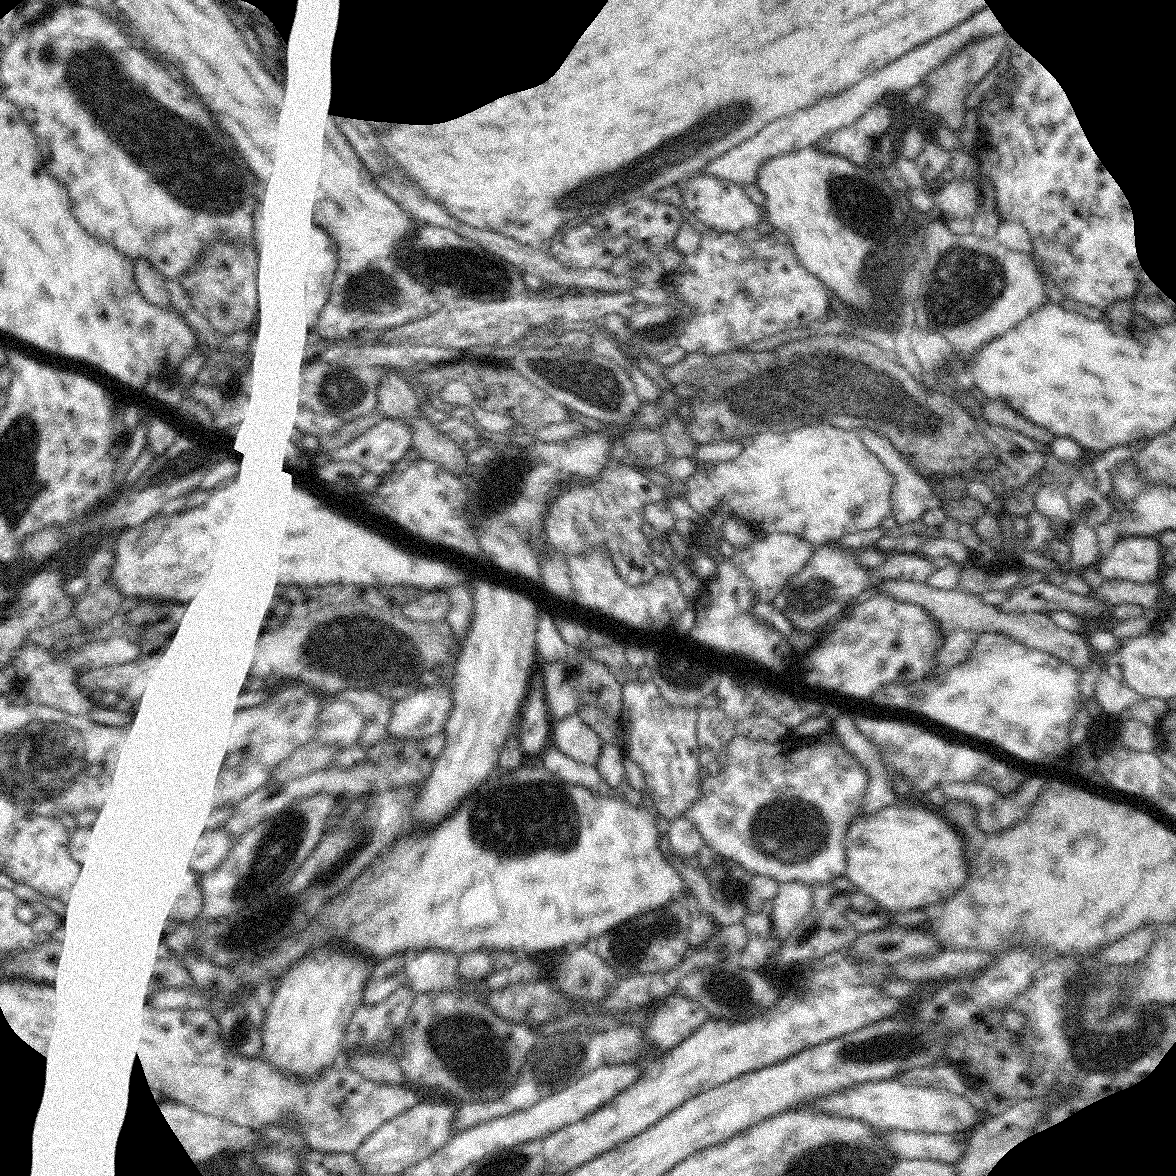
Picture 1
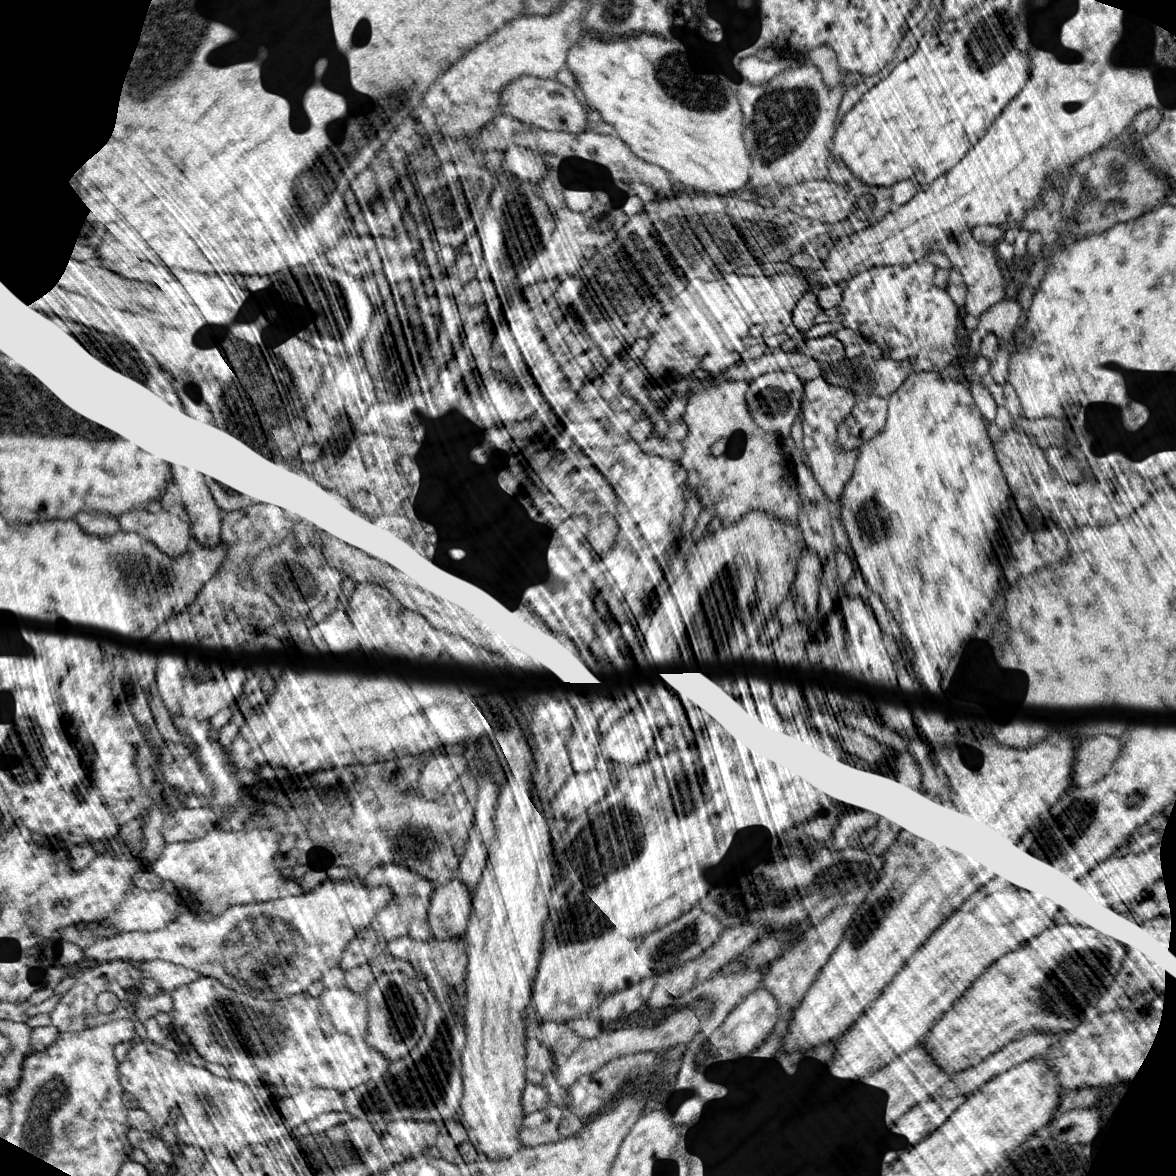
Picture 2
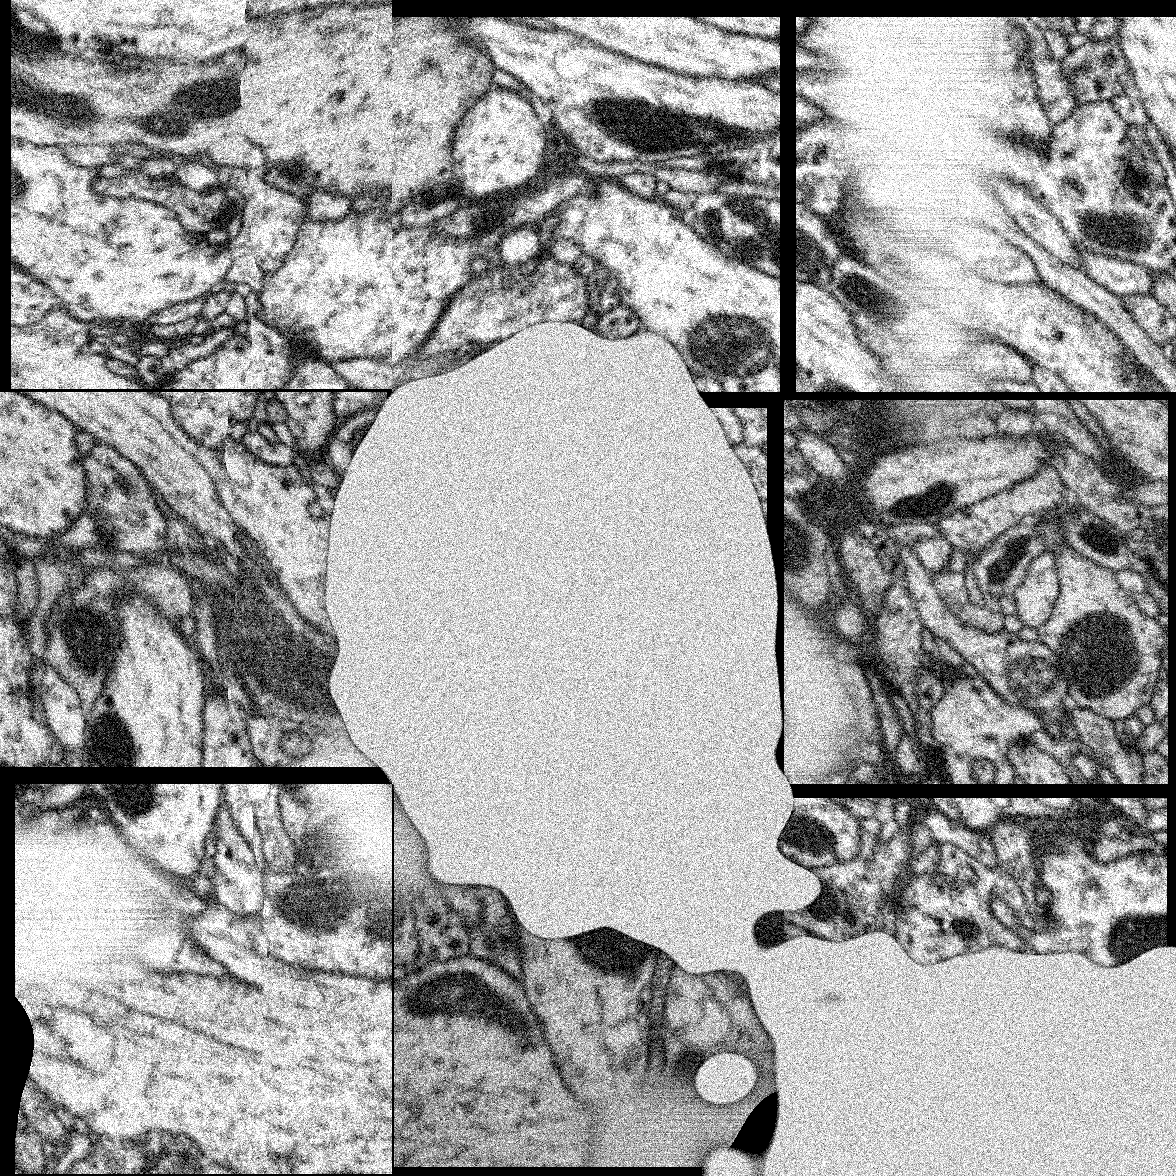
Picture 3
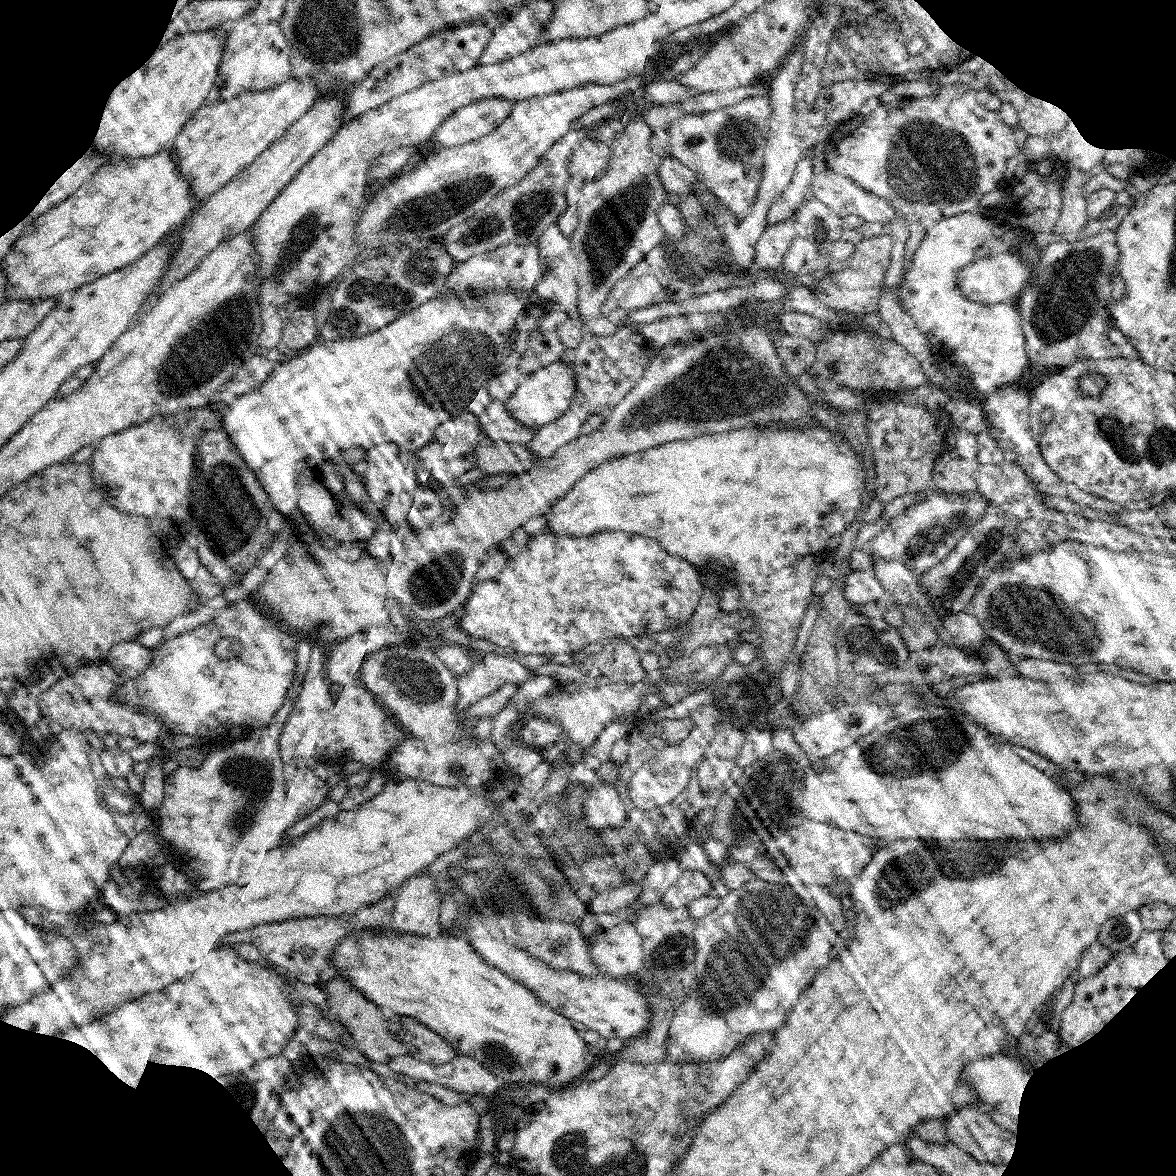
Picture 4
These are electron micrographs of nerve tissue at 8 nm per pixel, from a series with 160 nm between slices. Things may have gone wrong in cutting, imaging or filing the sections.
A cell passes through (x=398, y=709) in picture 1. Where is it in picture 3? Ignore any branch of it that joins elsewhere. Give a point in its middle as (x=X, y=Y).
(x=934, y=552)

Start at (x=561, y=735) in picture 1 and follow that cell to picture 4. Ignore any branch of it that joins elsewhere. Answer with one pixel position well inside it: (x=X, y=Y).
(x=544, y=398)

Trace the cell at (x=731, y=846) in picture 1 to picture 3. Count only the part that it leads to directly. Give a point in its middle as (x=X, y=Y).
(x=541, y=303)

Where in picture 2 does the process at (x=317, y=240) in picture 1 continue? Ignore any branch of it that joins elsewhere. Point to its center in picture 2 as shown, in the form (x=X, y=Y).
(x=204, y=515)

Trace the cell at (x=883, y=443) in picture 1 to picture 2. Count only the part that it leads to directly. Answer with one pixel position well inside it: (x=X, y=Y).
(x=804, y=314)

